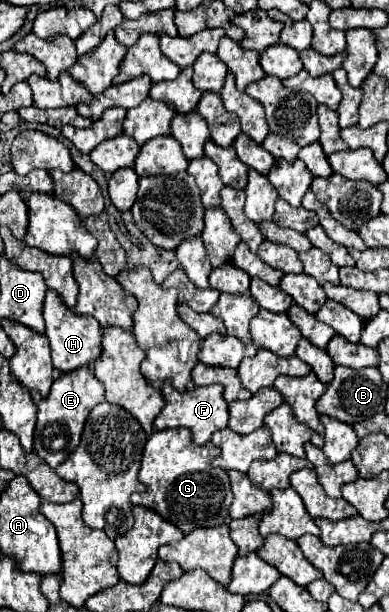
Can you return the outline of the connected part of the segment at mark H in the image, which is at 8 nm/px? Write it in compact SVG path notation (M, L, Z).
M48 289L44 299L44 321L46 321L46 337L50 339L50 351L52 351L52 363L58 371L74 371L78 367L84 367L88 363L94 363L100 355L100 339L102 339L102 327L94 317L88 315L76 315L72 309L64 305L60 295L54 289Z

